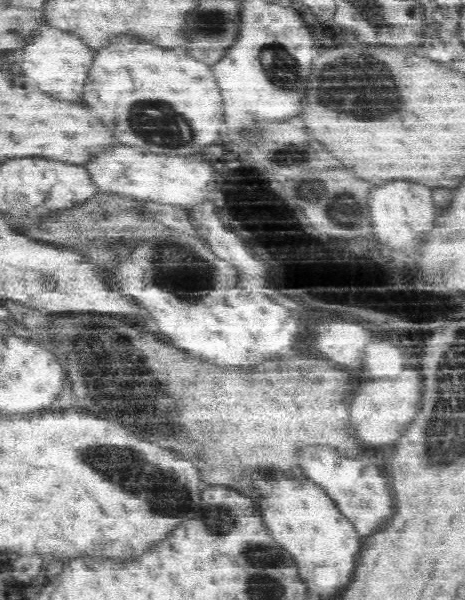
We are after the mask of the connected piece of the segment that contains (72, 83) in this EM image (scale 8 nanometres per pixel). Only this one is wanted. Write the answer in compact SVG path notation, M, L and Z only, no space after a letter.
M43 28L25 46L25 58L23 58L21 68L27 78L35 80L41 92L51 94L53 98L77 102L83 94L83 86L85 86L85 80L87 80L87 74L95 56L97 56L97 50L89 48L83 42L83 38L79 38L77 34L63 32L59 28Z

